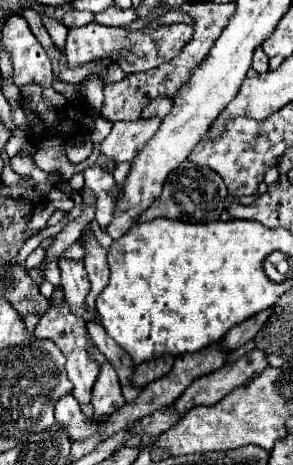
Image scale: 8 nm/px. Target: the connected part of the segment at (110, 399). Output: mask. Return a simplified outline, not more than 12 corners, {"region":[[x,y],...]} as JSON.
{"region":[[99,352],[101,374],[93,386],[93,418],[99,422],[125,404],[113,366]]}

